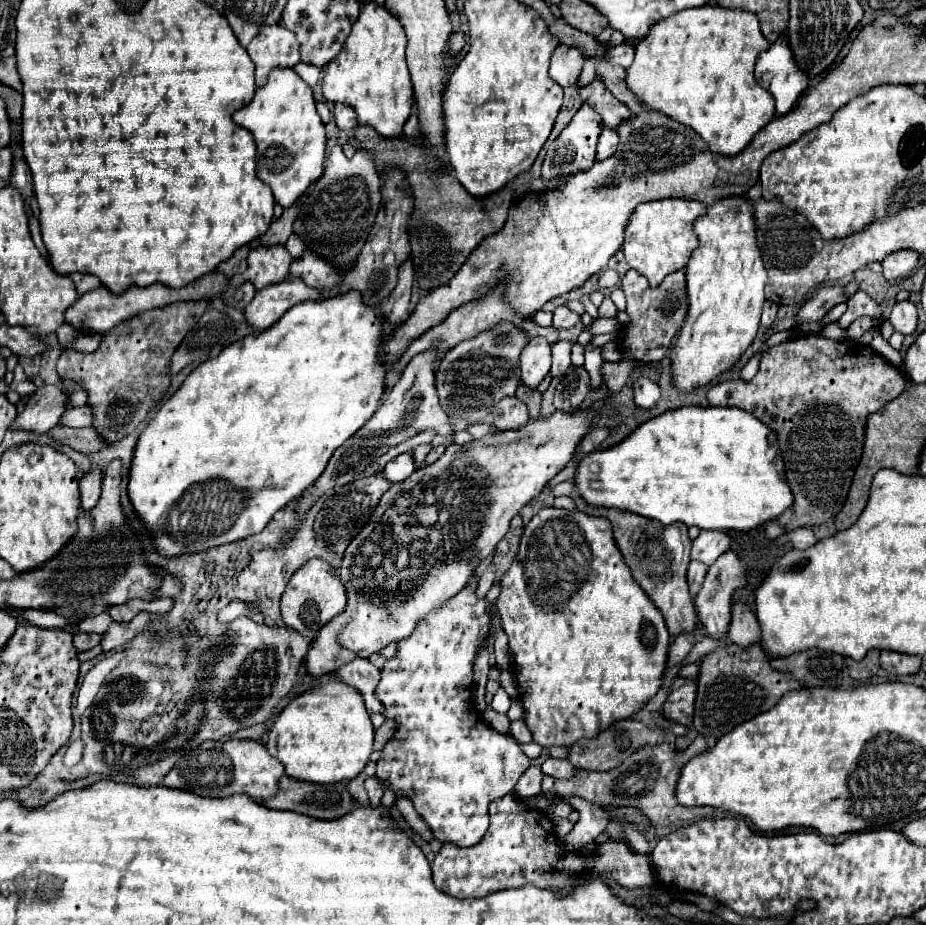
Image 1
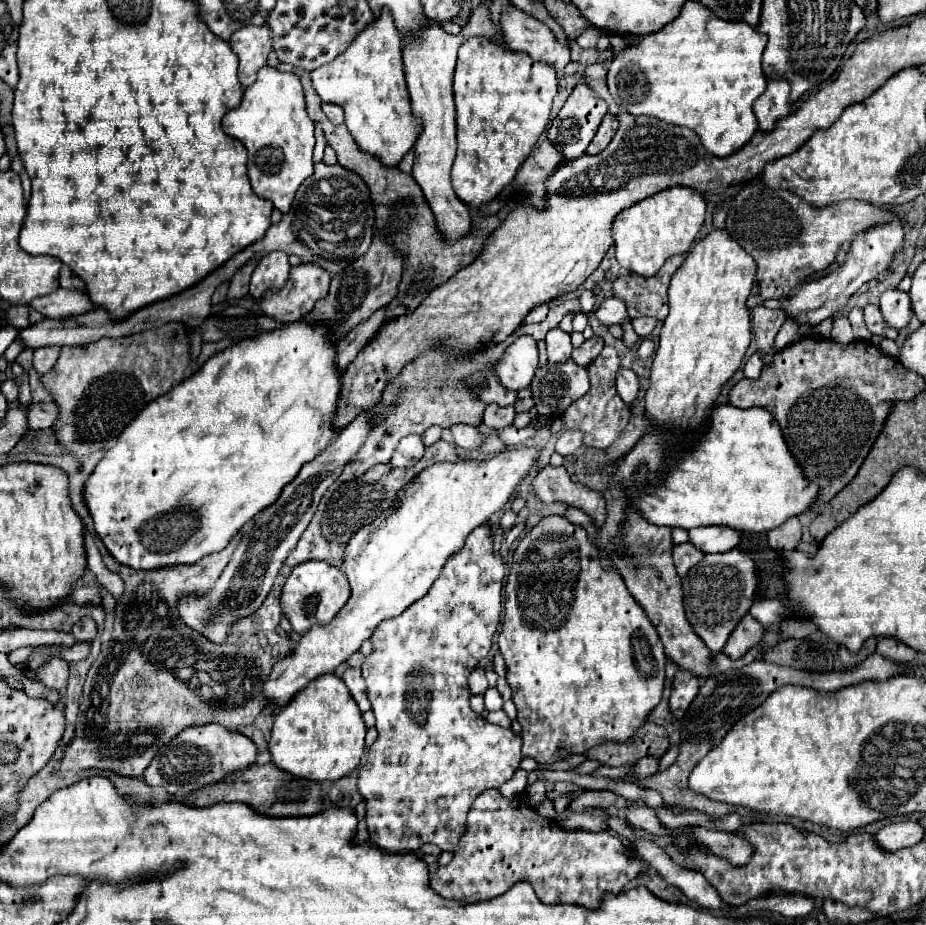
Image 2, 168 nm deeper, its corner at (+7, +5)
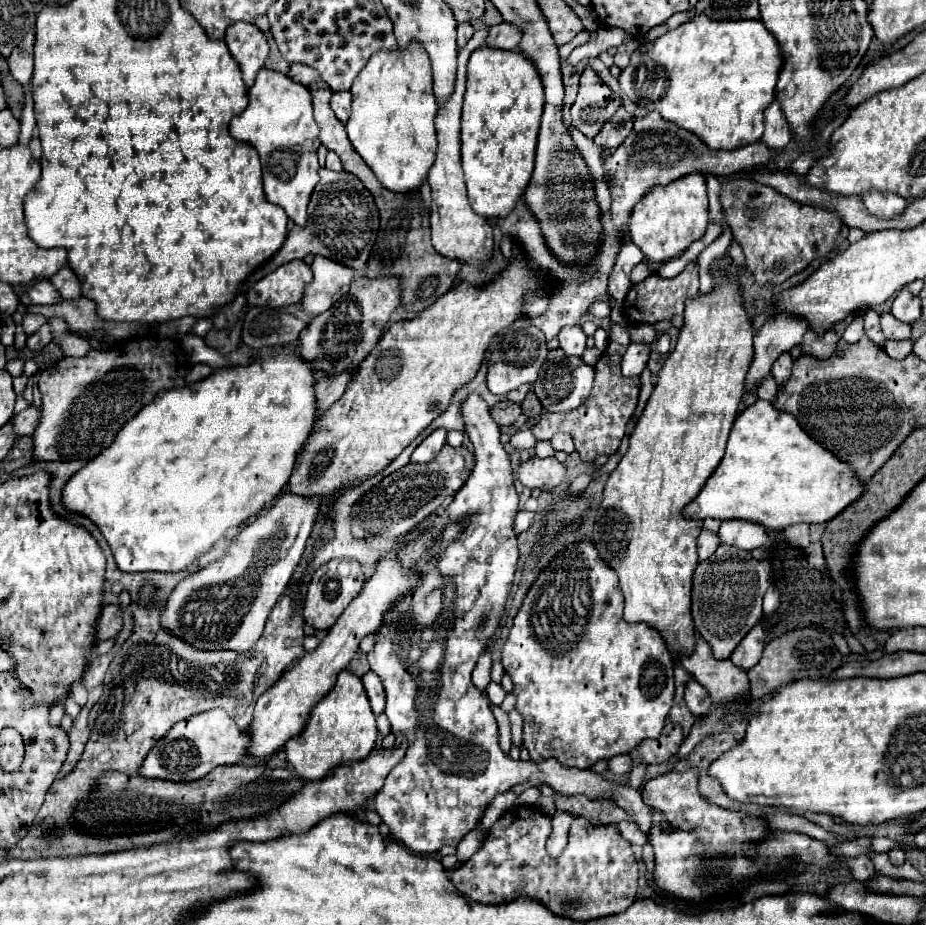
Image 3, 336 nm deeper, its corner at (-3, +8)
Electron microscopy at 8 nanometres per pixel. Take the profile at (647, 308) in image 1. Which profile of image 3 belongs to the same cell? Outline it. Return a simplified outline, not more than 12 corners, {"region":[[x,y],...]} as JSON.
{"region":[[698,264],[676,278],[650,274],[632,284],[628,322],[656,324],[698,296]]}

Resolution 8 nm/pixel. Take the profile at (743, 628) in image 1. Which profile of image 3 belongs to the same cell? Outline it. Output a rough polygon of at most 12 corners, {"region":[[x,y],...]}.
{"region":[[758,624],[742,638],[730,660],[750,670],[762,658],[764,630]]}

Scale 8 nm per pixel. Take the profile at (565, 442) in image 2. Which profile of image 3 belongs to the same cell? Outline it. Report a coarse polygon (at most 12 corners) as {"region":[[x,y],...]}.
{"region":[[554,434],[550,444],[566,454],[574,452],[570,434]]}

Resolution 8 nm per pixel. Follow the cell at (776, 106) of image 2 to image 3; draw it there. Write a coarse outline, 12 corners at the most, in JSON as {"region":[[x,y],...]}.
{"region":[[778,100],[764,112],[760,142],[782,152],[788,146],[790,126]]}

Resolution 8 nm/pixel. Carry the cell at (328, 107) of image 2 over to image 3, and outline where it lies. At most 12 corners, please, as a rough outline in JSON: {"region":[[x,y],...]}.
{"region":[[334,92],[332,110],[340,122],[350,116],[352,94]]}

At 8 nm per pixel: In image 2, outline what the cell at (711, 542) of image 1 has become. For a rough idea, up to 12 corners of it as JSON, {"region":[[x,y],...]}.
{"region":[[730,527],[690,529],[690,543],[702,553],[724,553],[740,543]]}

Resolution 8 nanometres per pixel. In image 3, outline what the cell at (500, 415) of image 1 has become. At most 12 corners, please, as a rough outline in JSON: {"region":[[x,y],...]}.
{"region":[[500,400],[490,408],[500,428],[522,414],[520,404]]}

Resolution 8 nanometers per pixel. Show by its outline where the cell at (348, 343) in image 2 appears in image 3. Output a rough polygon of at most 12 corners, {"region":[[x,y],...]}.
{"region":[[352,372],[328,378],[320,374],[314,386],[320,418],[344,394]]}

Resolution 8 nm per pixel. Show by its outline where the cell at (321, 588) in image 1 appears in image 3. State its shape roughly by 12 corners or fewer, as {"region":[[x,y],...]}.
{"region":[[356,560],[322,564],[304,620],[328,630],[364,586]]}

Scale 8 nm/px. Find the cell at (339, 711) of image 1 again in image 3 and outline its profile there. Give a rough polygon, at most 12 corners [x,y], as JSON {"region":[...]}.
{"region":[[342,670],[288,740],[288,764],[320,780],[374,748],[362,680]]}

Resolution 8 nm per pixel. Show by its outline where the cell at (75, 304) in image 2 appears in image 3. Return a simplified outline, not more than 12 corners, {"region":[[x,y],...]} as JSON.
{"region":[[50,280],[32,284],[22,304],[56,304],[60,294]]}

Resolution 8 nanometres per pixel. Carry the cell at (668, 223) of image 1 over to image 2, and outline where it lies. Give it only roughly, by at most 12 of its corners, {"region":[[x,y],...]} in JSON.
{"region":[[672,187],[616,215],[618,263],[642,277],[692,247],[704,197]]}

